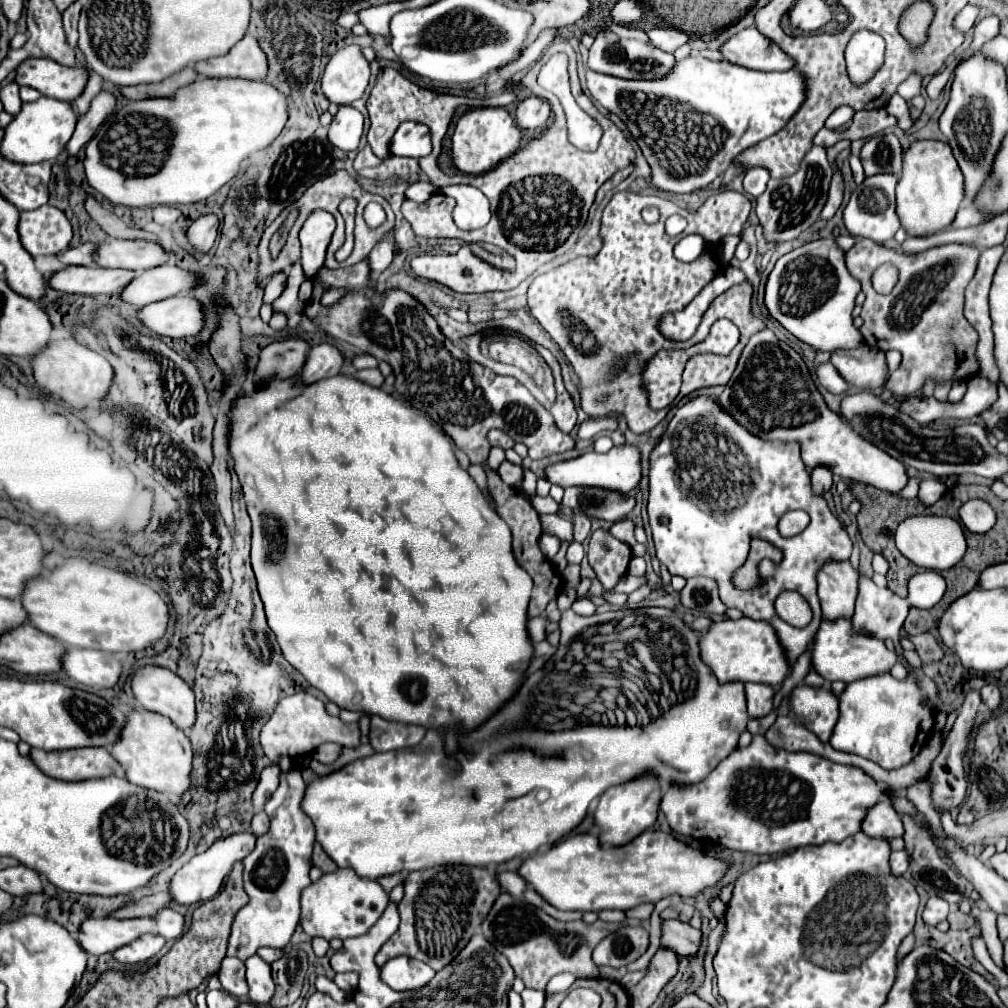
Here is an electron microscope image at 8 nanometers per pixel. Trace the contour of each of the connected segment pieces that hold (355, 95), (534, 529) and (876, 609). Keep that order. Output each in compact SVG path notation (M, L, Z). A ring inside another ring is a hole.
M359 45L339 49L327 63L321 87L325 97L335 103L353 103L359 99L371 79L371 63L365 59Z
M485 467L485 473L487 473L487 491L495 503L495 511L499 513L499 517L503 517L503 521L511 527L511 533L513 533L513 553L515 553L515 559L517 563L531 575L533 579L533 593L531 593L531 601L529 601L529 611L527 611L527 617L533 619L533 617L539 617L547 603L557 599L559 597L559 587L563 585L561 581L561 575L557 573L557 569L553 567L553 563L549 559L543 557L543 553L539 551L539 545L537 545L537 539L541 537L541 521L539 521L539 513L533 509L531 501L527 497L523 497L523 493L519 493L517 489L505 485L501 481L501 477L497 475L495 469L491 467Z
M861 577L861 595L855 605L853 631L871 637L887 635L897 641L897 635L907 619L909 601L897 597L889 589L879 589L871 579Z

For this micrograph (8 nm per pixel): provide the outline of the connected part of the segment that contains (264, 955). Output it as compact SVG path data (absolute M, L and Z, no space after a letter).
M262 947L258 949L257 955L259 955L265 962L271 964L282 958L284 956L284 951L282 949Z

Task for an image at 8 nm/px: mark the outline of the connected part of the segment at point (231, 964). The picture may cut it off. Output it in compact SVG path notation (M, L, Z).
M225 957L217 977L221 981L221 987L227 993L231 993L231 995L235 995L239 999L247 997L247 977L245 977L243 961L239 961L237 957Z

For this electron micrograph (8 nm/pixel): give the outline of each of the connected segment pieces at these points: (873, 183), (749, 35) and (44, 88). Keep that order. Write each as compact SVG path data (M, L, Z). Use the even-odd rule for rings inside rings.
M889 173L867 177L861 185L857 185L857 189L851 193L847 207L843 209L843 221L849 235L865 237L879 245L887 245L893 241L895 233L901 227L895 213L895 185L897 185L897 177Z
M749 27L733 35L721 53L729 63L755 69L755 71L789 71L795 67L791 55L787 55L777 43L771 43L757 27Z
M27 59L17 67L15 83L37 89L39 93L59 99L75 101L87 87L89 71L83 65L63 67L53 59Z

